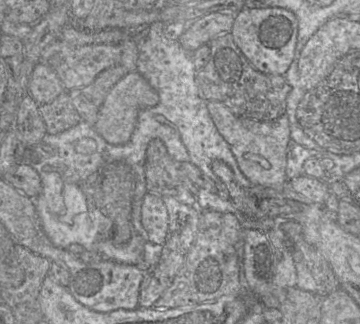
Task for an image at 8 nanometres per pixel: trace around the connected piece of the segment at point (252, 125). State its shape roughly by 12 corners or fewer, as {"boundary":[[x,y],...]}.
{"boundary":[[207,109],[245,178],[285,189],[287,116],[255,121]]}

